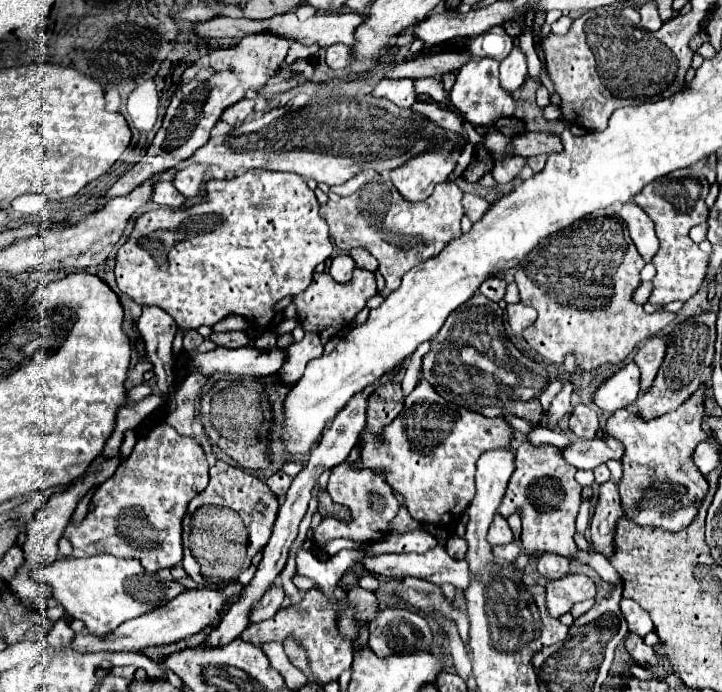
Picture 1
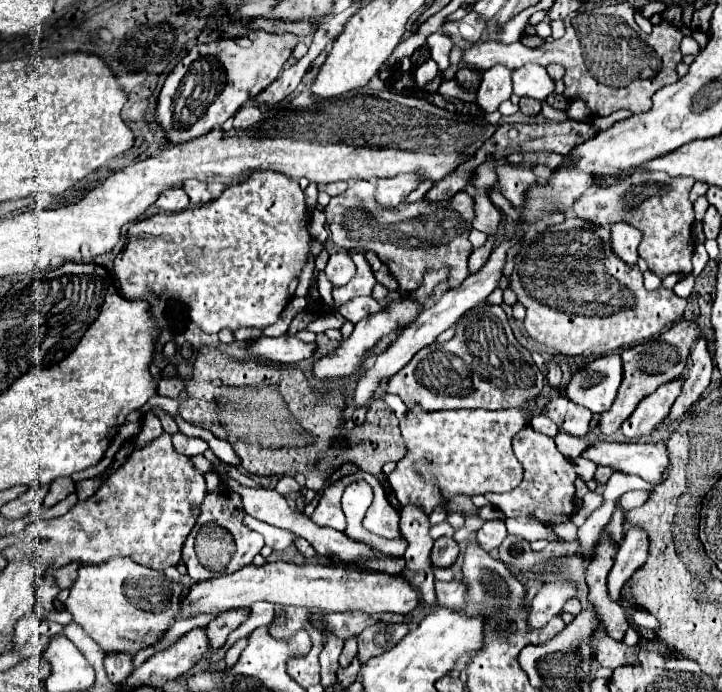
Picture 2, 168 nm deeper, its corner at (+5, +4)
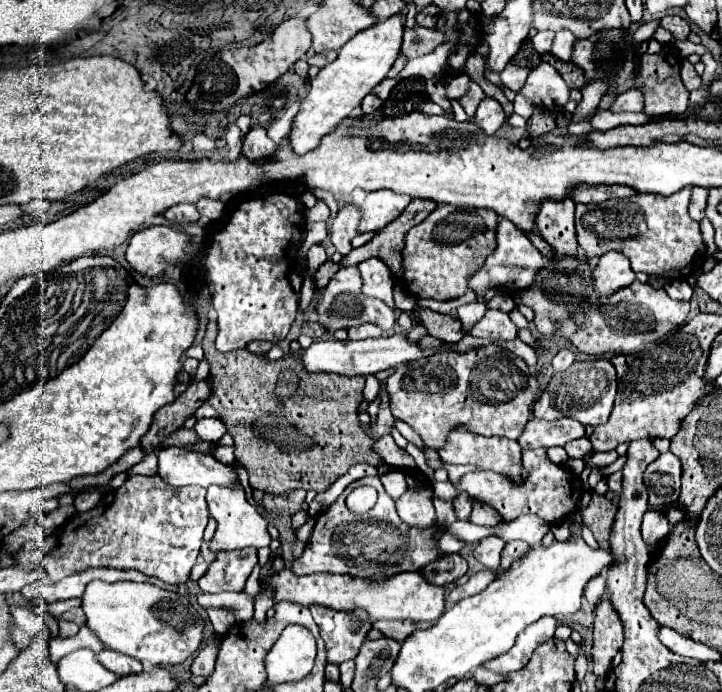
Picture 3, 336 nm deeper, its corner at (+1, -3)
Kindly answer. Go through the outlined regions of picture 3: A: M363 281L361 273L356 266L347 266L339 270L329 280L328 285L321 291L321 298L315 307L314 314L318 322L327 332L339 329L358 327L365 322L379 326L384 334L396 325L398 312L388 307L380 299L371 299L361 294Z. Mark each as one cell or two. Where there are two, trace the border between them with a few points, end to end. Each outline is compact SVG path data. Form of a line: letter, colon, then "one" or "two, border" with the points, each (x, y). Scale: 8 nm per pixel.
A: one

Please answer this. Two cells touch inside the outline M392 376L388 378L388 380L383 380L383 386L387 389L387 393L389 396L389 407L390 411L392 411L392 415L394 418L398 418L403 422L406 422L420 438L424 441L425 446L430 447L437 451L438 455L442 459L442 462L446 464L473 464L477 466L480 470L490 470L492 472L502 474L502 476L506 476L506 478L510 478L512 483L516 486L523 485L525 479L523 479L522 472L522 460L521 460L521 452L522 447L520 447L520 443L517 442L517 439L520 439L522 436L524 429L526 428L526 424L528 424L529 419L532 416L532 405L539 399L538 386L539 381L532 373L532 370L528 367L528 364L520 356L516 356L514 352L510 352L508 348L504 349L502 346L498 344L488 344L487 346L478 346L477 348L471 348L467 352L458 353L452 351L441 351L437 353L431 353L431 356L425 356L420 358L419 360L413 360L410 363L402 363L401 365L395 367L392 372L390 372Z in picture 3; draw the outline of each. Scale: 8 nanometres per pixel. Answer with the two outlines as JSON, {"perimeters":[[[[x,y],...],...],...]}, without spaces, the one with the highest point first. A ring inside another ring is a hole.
{"perimeters":[[[[493,343],[471,348],[462,354],[450,350],[431,353],[431,356],[402,363],[390,374],[392,376],[386,382],[383,380],[383,386],[387,389],[392,415],[395,419],[406,422],[422,438],[425,446],[436,451],[443,446],[450,429],[459,425],[485,436],[499,435],[514,440],[520,439],[532,416],[532,405],[540,395],[539,381],[528,364],[508,348],[504,349]]],[[[459,425],[454,429],[450,429],[445,441],[443,441],[443,446],[437,450],[437,453],[442,459],[441,461],[446,464],[473,464],[480,470],[490,470],[502,474],[502,476],[510,478],[514,485],[518,486],[523,485],[525,482],[522,476],[522,450],[517,440],[499,435],[485,436],[483,434],[477,434],[471,429],[467,429],[464,425]]]]}

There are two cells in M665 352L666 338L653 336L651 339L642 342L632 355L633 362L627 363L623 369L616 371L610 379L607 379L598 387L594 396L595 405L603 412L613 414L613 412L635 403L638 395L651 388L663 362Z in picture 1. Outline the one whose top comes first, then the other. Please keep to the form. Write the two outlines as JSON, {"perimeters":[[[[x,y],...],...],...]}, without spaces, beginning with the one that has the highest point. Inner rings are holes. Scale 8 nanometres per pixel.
{"perimeters":[[[[653,336],[638,346],[632,355],[632,360],[640,370],[640,392],[651,388],[663,356],[666,352],[666,338]]],[[[630,362],[598,387],[594,403],[603,412],[613,414],[635,403],[640,394],[640,370]]]]}

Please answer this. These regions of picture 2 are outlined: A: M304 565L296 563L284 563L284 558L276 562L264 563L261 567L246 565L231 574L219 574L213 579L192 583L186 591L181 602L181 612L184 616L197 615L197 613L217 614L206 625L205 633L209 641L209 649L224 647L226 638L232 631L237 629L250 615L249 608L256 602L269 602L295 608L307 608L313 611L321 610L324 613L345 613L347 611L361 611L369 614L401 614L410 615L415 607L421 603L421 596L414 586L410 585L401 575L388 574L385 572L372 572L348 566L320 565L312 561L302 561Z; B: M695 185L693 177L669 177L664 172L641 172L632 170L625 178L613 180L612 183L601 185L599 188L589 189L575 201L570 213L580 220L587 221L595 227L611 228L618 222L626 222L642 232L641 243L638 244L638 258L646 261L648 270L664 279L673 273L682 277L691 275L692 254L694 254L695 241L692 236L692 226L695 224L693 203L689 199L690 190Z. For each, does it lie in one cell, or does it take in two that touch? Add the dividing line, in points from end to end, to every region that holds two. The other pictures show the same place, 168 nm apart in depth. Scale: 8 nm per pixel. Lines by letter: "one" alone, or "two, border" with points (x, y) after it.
A: two, border (248, 609), (238, 607), (217, 614)
B: one

